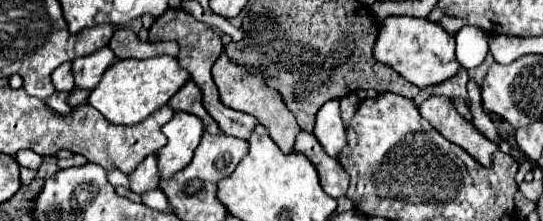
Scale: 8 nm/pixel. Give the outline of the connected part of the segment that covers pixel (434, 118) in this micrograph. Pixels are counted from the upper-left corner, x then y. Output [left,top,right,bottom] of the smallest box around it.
[420,97,498,167]

